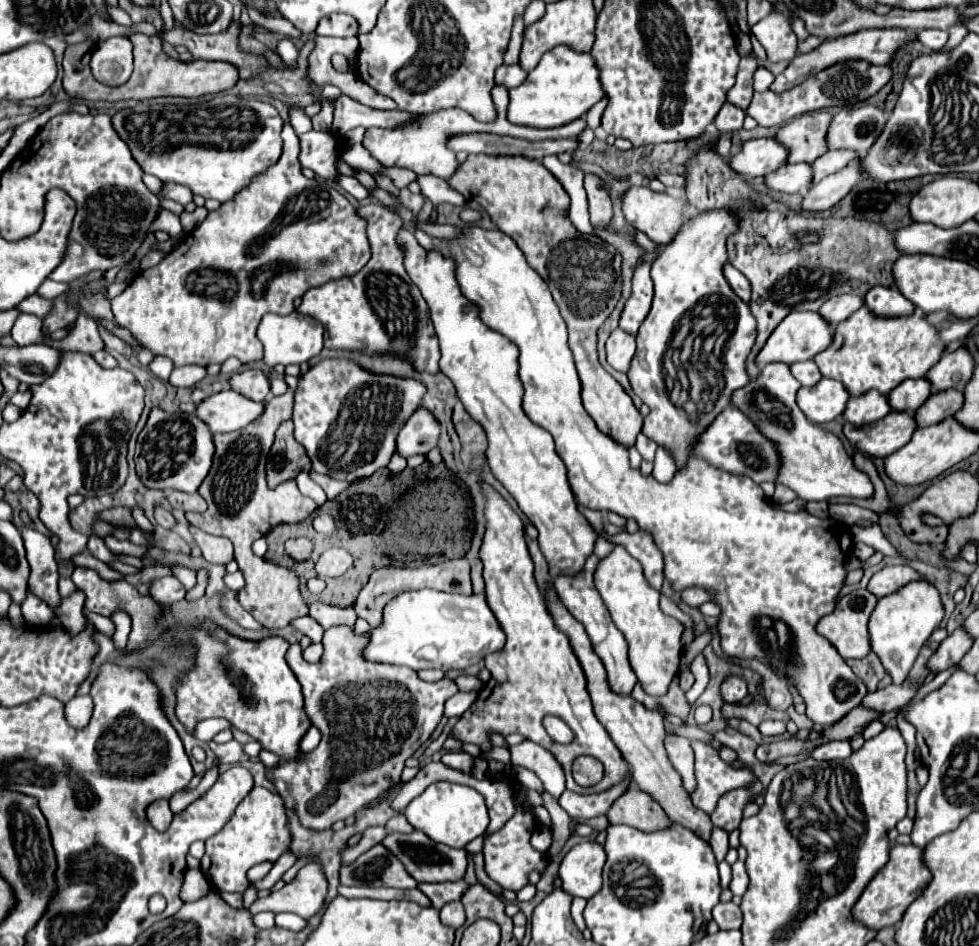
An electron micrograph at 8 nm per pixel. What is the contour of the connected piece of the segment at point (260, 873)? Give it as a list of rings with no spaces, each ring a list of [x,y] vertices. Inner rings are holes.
[[[270,862],[261,863],[259,865],[256,865],[252,867],[247,872],[247,878],[250,883],[254,883],[257,880],[262,879],[273,867],[273,864]]]

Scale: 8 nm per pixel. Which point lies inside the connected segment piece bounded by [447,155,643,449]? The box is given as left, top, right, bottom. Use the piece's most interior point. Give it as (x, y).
(583, 273)

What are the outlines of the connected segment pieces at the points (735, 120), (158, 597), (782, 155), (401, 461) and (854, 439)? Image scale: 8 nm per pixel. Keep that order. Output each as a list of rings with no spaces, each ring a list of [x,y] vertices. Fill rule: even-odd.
[[[725,103],[715,117],[715,127],[723,133],[739,131],[743,127],[743,119],[745,119],[745,111],[741,111],[741,107],[733,107],[731,103]]]
[[[175,577],[153,579],[151,585],[149,585],[149,595],[157,603],[177,603],[177,601],[181,601],[185,597],[185,593],[187,593],[185,587]]]
[[[751,139],[751,141],[743,143],[741,153],[731,157],[731,167],[749,177],[763,177],[763,175],[769,175],[769,173],[777,171],[779,167],[787,165],[787,157],[789,157],[789,151],[777,139]]]
[[[395,452],[391,458],[391,461],[387,465],[387,468],[390,471],[390,477],[393,477],[393,475],[397,475],[397,473],[403,471],[406,466],[406,459],[401,457],[397,452]]]
[[[891,411],[887,417],[875,421],[873,425],[853,427],[845,423],[843,433],[851,445],[869,457],[889,457],[901,445],[907,445],[917,429],[915,413]]]

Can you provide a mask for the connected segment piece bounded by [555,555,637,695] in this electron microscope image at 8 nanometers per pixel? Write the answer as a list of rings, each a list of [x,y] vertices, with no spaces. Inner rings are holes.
[[[591,555],[583,567],[583,571],[579,575],[573,575],[573,577],[565,577],[565,575],[559,575],[555,577],[555,591],[561,599],[561,603],[567,607],[567,611],[577,619],[581,621],[581,625],[585,627],[589,639],[591,639],[591,647],[593,651],[597,653],[597,657],[603,661],[605,665],[605,671],[607,671],[607,683],[609,687],[613,689],[613,693],[619,693],[619,695],[631,695],[635,683],[637,683],[637,677],[629,665],[629,659],[627,659],[627,641],[623,637],[623,633],[615,627],[615,623],[611,621],[611,615],[599,595],[599,591],[595,589],[595,583],[593,583],[593,575],[595,575],[595,569],[597,569],[597,563],[599,563],[599,557]]]

